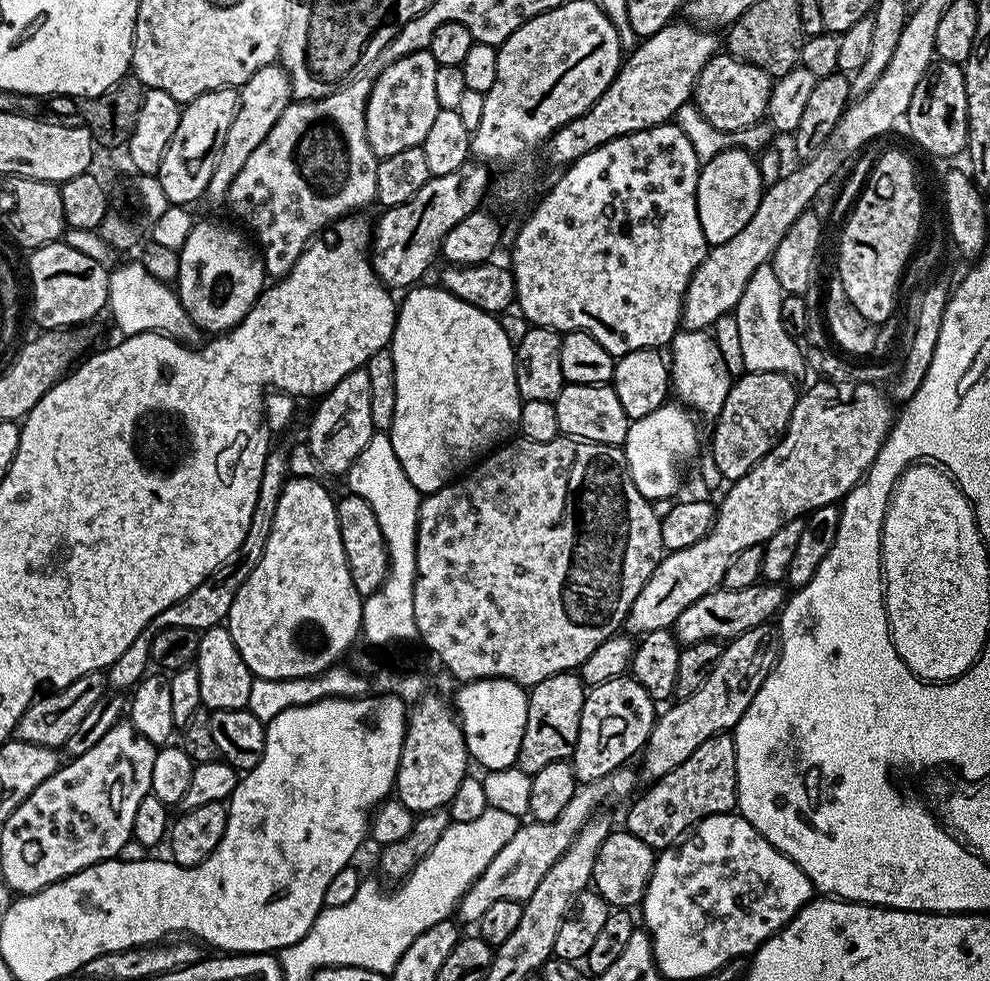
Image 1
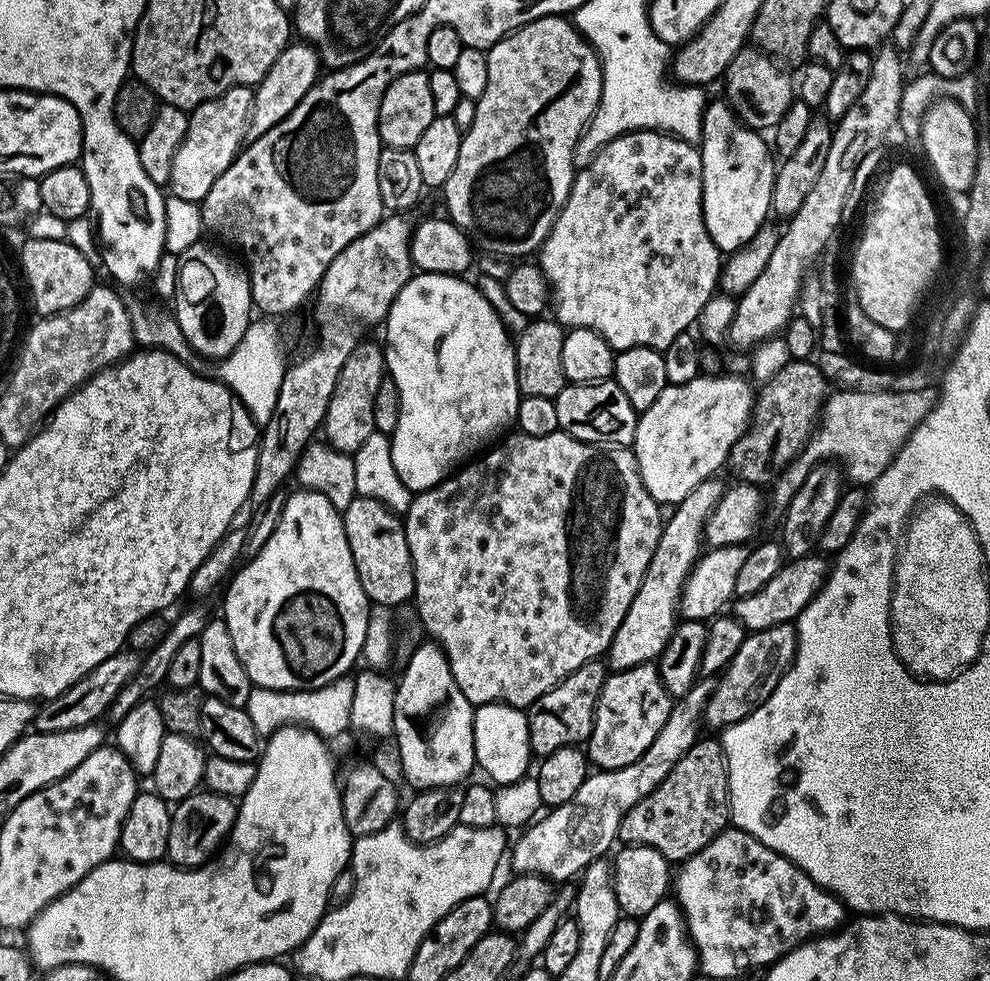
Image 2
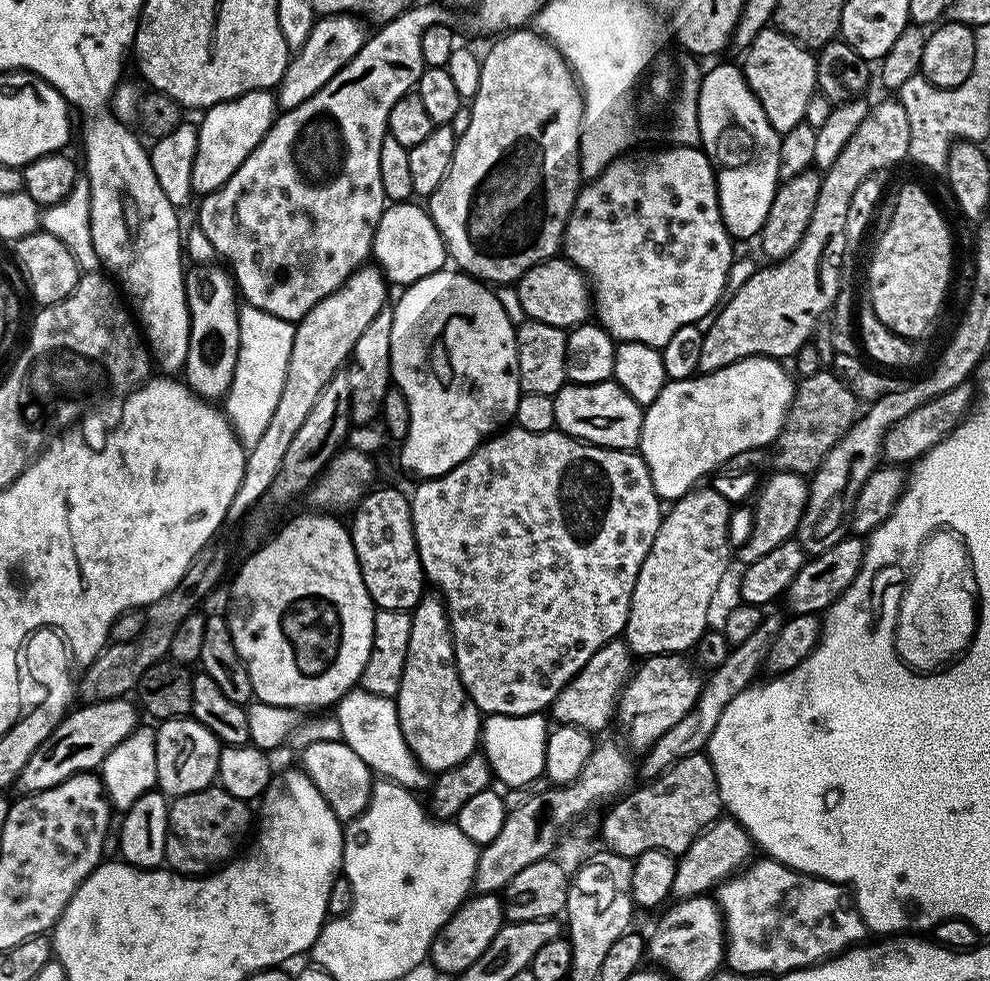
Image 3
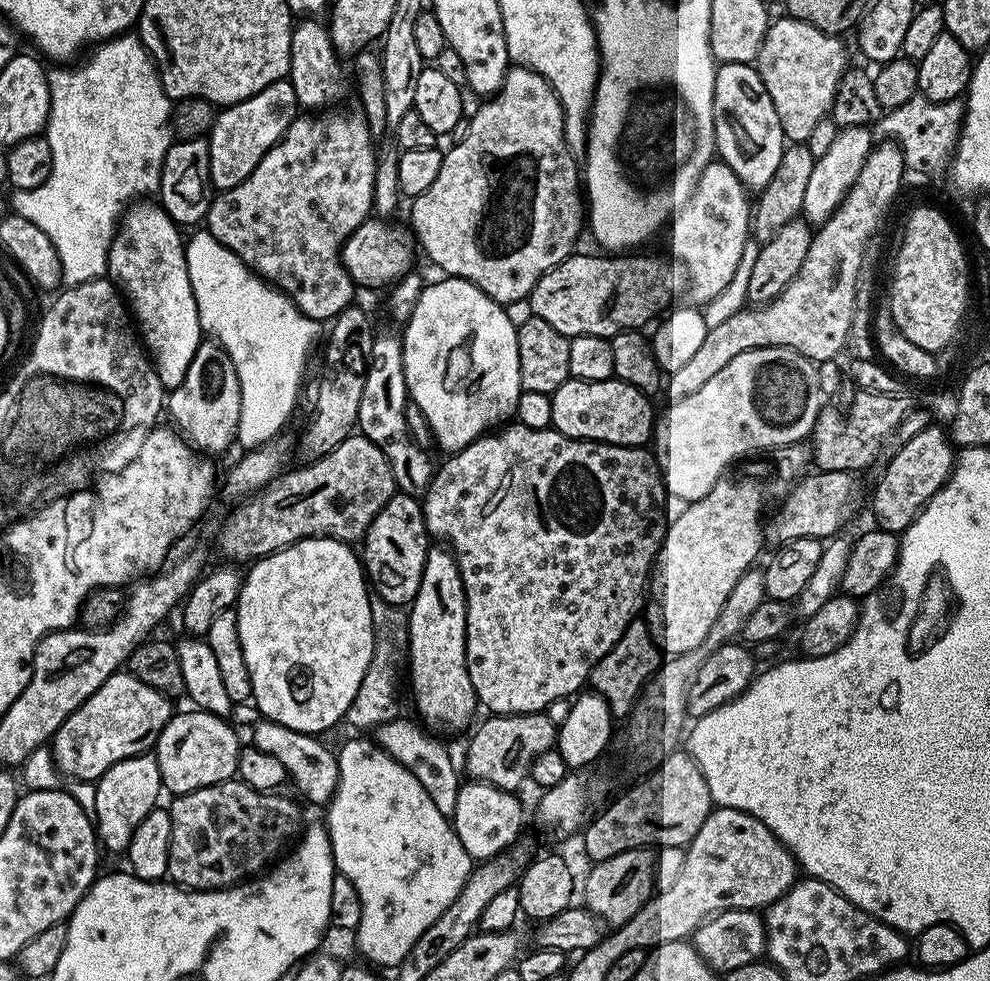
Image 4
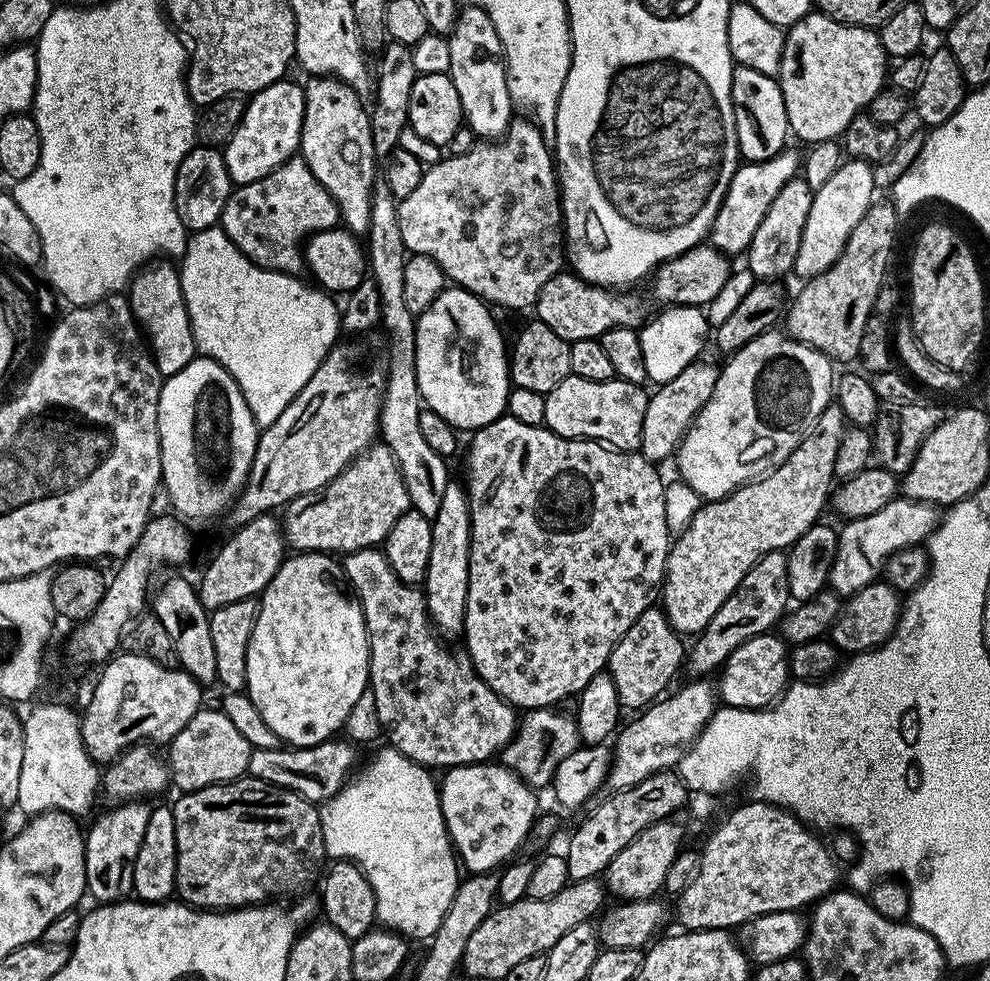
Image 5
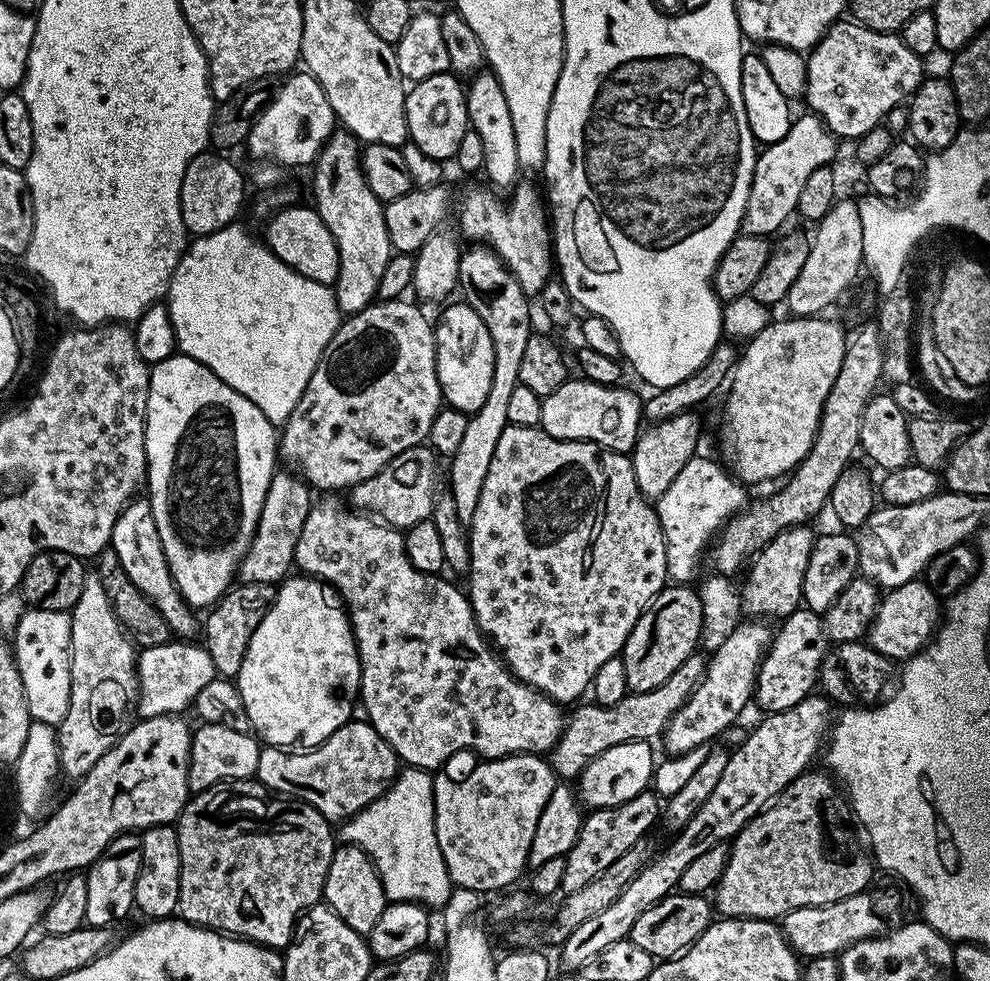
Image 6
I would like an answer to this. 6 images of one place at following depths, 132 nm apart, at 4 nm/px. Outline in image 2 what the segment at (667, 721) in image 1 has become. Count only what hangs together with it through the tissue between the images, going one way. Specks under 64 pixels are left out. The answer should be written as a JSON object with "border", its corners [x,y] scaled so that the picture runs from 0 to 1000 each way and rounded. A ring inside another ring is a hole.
{"border":[[[803,635],[778,638],[769,644],[753,647],[745,667],[735,676],[722,694],[717,712],[711,721],[710,737],[724,744],[736,742],[749,732],[757,730],[763,722],[770,720],[774,712],[786,699],[786,695],[800,678],[804,669]]]}

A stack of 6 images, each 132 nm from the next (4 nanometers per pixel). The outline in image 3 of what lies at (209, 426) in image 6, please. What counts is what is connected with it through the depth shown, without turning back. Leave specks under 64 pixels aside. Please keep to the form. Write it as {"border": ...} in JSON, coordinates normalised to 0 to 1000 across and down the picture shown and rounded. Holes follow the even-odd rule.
{"border":[[[191,272],[186,283],[192,316],[192,347],[184,383],[199,404],[204,404],[211,410],[218,410],[230,403],[230,394],[236,385],[242,356],[242,323],[240,295],[233,280],[225,272],[214,272]]]}

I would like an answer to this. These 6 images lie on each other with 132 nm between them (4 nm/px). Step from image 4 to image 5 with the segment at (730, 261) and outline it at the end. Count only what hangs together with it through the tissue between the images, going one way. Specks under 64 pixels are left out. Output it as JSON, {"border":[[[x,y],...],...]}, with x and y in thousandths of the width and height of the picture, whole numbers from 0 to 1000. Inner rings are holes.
{"border":[[[799,153],[787,155],[777,163],[748,166],[719,227],[717,247],[720,251],[736,263],[742,263],[746,257],[747,260],[755,258],[758,247],[762,243],[762,234],[766,234],[770,222],[774,222],[774,214],[778,214],[778,206],[782,206],[782,202],[786,202],[786,194],[790,194],[790,190],[805,182],[809,171],[809,160],[803,159]]]}

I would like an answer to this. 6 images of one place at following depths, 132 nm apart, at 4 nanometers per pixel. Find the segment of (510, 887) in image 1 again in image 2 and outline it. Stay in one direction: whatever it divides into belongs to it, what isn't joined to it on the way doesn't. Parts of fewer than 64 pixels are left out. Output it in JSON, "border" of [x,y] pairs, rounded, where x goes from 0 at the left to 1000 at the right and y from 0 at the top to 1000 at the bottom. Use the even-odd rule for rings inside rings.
{"border":[[[704,692],[703,698],[680,717],[675,735],[657,760],[636,781],[602,785],[584,801],[584,809],[576,818],[563,820],[524,849],[525,857],[515,864],[515,877],[525,891],[540,891],[555,899],[585,894],[596,879],[607,876],[610,867],[623,859],[628,834],[648,813],[653,813],[670,797],[673,789],[703,758],[708,749],[711,721],[721,697],[718,692]]]}

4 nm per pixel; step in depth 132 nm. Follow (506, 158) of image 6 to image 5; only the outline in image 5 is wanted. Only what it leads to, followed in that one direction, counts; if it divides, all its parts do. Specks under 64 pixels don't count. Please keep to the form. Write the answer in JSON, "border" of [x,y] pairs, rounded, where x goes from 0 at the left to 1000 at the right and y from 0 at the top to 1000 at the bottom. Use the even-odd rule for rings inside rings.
{"border":[[[484,6],[466,7],[465,16],[452,43],[455,47],[452,74],[463,91],[463,100],[467,100],[472,129],[482,141],[493,145],[504,143],[519,121],[519,107],[511,88],[513,76],[509,70],[507,43],[503,39],[503,31],[499,31],[499,22],[495,22],[495,14],[491,14],[491,10]]]}

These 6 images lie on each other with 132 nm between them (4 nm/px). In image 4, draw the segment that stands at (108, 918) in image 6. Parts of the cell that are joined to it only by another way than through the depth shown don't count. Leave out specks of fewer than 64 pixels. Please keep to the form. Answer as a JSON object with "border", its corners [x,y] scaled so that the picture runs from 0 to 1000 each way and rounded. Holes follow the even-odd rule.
{"border":[[[146,769],[132,771],[111,781],[101,794],[96,796],[98,813],[96,814],[97,830],[95,843],[100,859],[109,869],[128,870],[129,859],[139,846],[139,838],[152,830],[152,826],[159,823],[158,815],[164,808],[162,786],[157,770]]]}

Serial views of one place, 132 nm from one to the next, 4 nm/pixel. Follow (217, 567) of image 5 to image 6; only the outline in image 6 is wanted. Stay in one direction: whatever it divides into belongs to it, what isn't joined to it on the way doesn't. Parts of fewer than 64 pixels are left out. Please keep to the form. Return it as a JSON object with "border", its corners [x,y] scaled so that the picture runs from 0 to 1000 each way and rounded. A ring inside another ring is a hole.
{"border":[[[280,479],[269,499],[265,524],[257,540],[257,548],[242,574],[241,594],[265,593],[282,596],[296,582],[301,544],[309,536],[309,528],[317,513],[317,502],[310,489],[295,479]]]}

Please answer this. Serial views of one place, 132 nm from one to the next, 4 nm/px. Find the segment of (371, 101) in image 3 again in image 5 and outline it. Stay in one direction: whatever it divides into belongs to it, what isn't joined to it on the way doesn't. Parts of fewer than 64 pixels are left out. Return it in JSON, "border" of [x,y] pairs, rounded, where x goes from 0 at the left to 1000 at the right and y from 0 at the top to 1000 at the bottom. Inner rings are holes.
{"border":[[[300,157],[269,177],[269,181],[235,191],[222,219],[221,231],[261,272],[302,282],[303,276],[306,278],[309,273],[305,250],[311,242],[343,227],[343,215],[337,202]]]}

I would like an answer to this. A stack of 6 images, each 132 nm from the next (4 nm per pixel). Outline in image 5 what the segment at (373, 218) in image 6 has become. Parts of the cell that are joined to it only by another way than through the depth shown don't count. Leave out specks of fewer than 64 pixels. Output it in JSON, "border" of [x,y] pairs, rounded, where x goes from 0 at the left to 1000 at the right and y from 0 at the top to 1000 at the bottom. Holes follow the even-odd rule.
{"border":[[[315,77],[312,86],[306,87],[307,119],[301,157],[313,169],[317,181],[337,202],[343,215],[346,231],[357,239],[371,238],[374,230],[374,206],[376,191],[382,186],[382,160],[378,153],[376,140],[376,120],[370,106],[367,106],[365,95],[359,94],[349,84],[338,77]]]}

